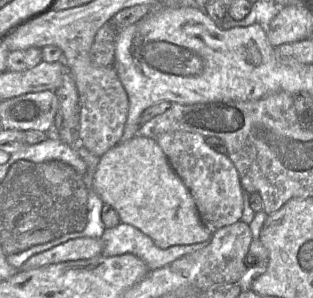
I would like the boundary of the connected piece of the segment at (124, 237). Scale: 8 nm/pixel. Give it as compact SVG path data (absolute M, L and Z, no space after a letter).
M120 222L114 228L104 230L101 255L106 257L133 254L140 258L149 271L160 269L173 261L196 252L210 243L210 239L196 244L175 245L166 249L159 248L153 240L137 228Z

